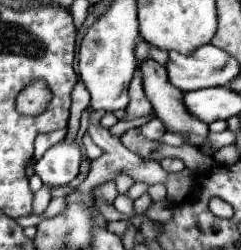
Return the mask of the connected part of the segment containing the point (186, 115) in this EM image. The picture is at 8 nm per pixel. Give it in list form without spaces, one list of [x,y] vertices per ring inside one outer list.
[[[147,61],[139,65],[139,71],[143,77],[145,95],[151,101],[155,115],[163,119],[167,131],[179,133],[187,139],[189,145],[201,147],[207,139],[209,127],[187,111],[183,103],[183,91],[169,83],[165,67],[155,61]]]

